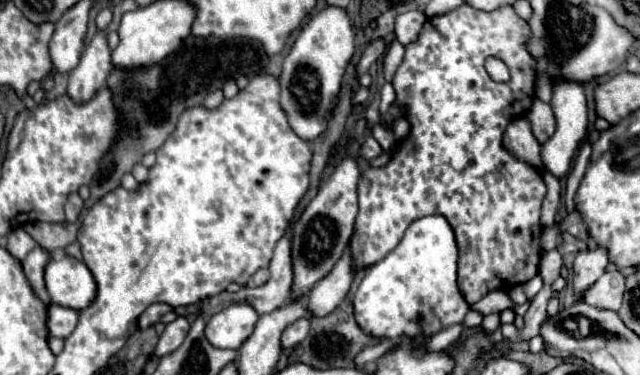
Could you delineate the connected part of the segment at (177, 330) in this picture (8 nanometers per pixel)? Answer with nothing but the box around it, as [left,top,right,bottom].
[154,317,190,357]

